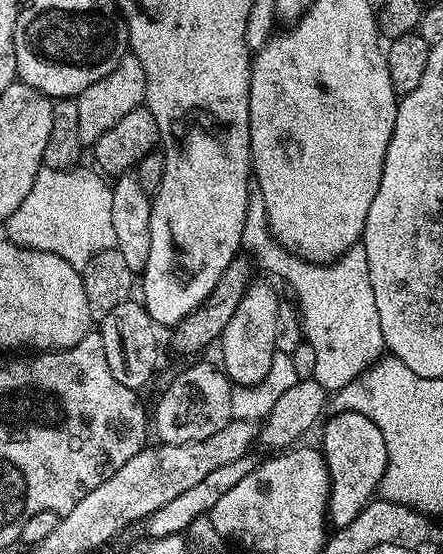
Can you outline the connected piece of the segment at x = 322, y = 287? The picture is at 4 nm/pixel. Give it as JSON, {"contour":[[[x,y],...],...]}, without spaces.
{"contour":[[[259,187],[250,188],[249,205],[242,224],[242,250],[252,262],[271,275],[283,279],[297,295],[296,306],[302,321],[304,340],[316,350],[314,378],[329,393],[355,380],[384,354],[384,337],[370,284],[369,263],[362,244],[355,244],[329,264],[311,263],[284,249],[272,236]]]}

